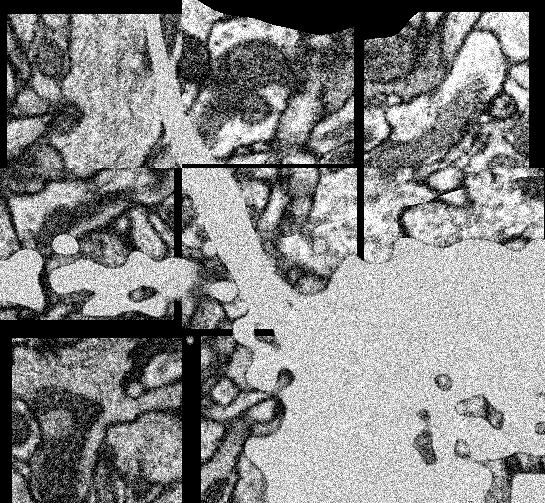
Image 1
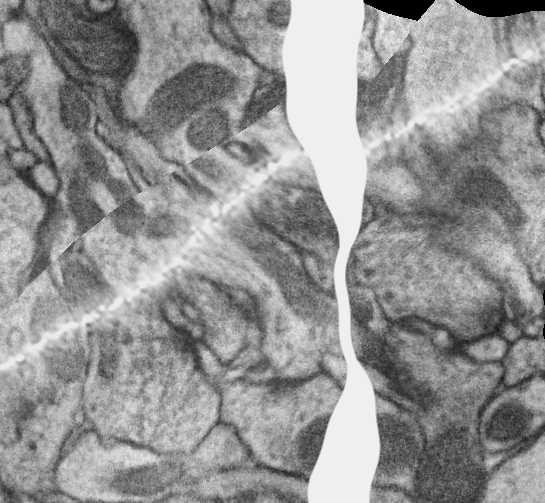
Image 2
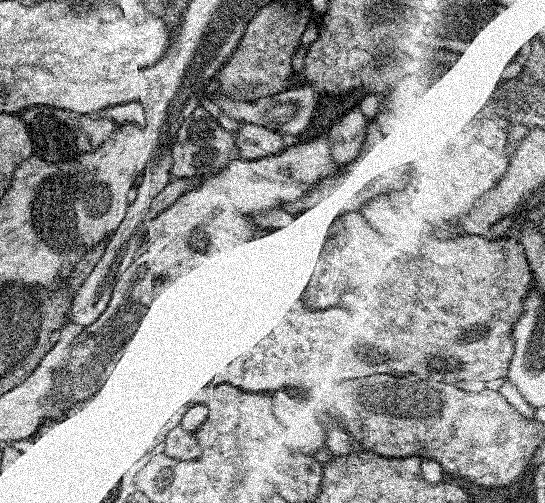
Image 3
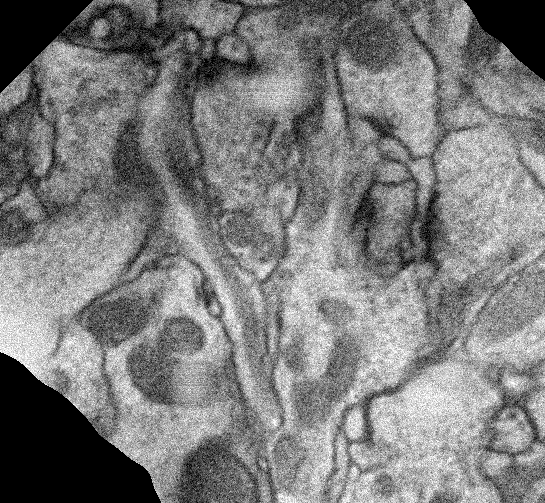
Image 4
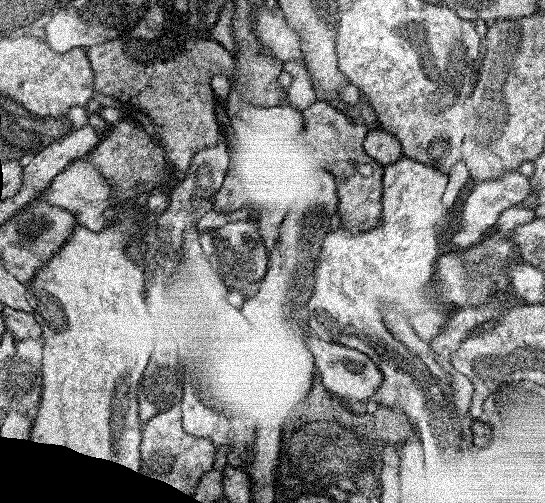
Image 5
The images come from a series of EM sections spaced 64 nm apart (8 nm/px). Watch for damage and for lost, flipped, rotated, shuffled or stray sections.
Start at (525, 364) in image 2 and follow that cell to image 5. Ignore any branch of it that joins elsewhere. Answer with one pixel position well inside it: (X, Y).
(45, 81)

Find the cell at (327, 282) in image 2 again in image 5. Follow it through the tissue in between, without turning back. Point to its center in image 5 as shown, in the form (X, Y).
(232, 194)

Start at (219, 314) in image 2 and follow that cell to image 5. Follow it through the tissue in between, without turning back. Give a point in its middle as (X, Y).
(328, 139)

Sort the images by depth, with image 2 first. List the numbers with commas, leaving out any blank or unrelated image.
2, 4, 3, 1, 5

